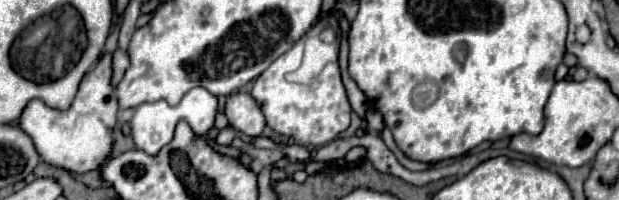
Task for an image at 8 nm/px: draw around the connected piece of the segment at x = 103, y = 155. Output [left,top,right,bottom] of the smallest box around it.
[20,54,118,174]

